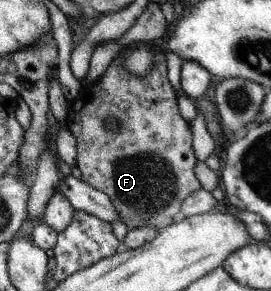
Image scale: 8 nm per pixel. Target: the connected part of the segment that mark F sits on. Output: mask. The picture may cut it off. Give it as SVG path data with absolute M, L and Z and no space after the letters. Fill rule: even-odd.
M160 54L156 57L158 62L155 69L145 76L130 72L124 59L124 56L116 56L99 81L81 88L78 97L69 104L66 126L77 143L75 166L81 171L81 180L111 199L128 230L149 224L159 230L177 221L184 201L201 188L195 174L196 154L192 151L192 131L179 112L176 91L168 79L166 56ZM108 117L121 123L119 132L110 132L103 127Z

